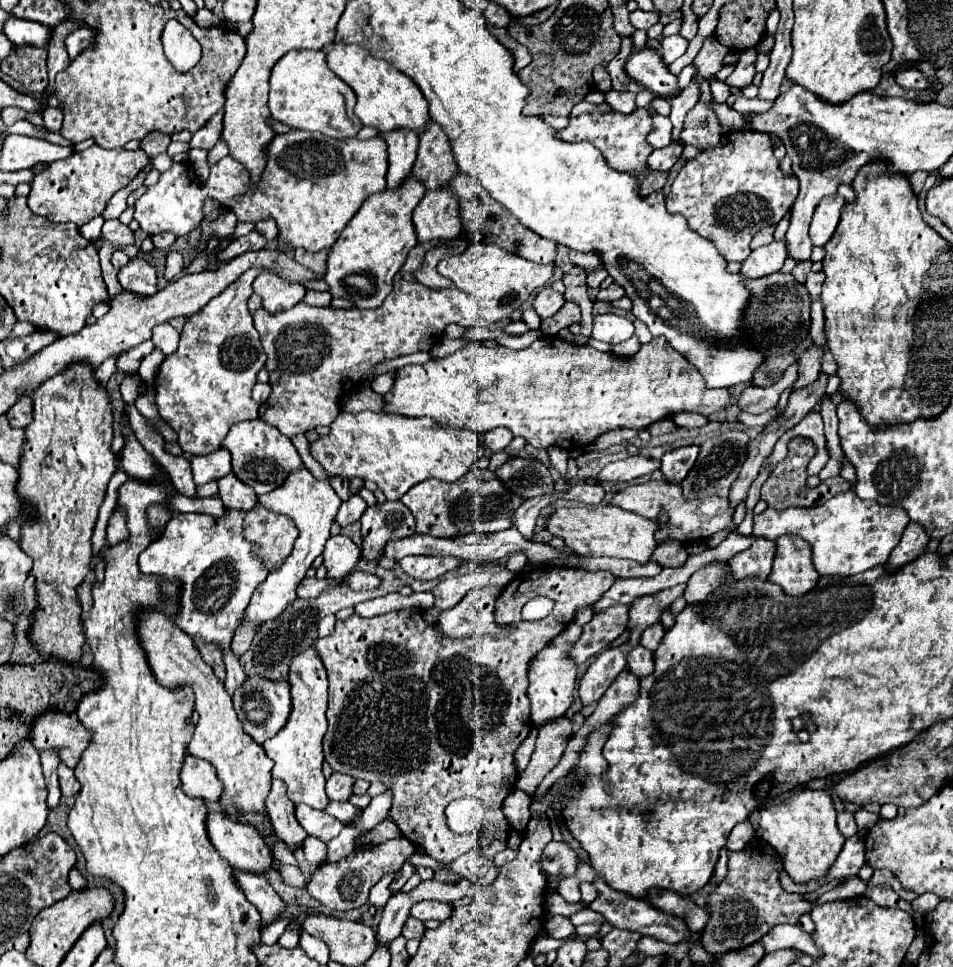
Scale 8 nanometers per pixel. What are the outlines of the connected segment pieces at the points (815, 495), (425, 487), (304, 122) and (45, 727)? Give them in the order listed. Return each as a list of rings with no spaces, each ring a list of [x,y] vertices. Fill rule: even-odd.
[[[794,437],[790,443],[788,443],[788,457],[784,461],[780,461],[774,471],[770,473],[770,477],[766,479],[766,483],[762,485],[762,499],[774,507],[774,509],[786,509],[786,507],[814,507],[814,505],[822,505],[826,503],[826,499],[838,495],[838,493],[844,493],[850,489],[850,483],[842,477],[832,477],[832,479],[826,479],[822,481],[818,487],[810,489],[806,485],[806,467],[810,463],[810,459],[814,457],[816,453],[816,447],[810,439],[804,439],[804,437]]]
[[[472,467],[464,477],[454,483],[446,483],[440,479],[426,479],[410,491],[406,491],[400,501],[412,511],[416,519],[416,533],[418,535],[432,535],[432,537],[460,537],[468,533],[496,533],[502,529],[512,527],[514,511],[526,501],[516,493],[510,493],[498,481],[498,475],[490,469]]]
[[[290,51],[272,69],[268,107],[272,119],[292,129],[320,131],[334,139],[356,137],[362,123],[354,115],[354,91],[326,65],[324,51]]]
[[[48,711],[34,719],[28,741],[40,753],[56,749],[60,763],[74,767],[78,763],[78,755],[90,741],[90,731],[80,725],[74,713]]]

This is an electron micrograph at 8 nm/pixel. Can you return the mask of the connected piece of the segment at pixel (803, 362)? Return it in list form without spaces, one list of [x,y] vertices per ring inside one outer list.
[[[810,345],[808,351],[800,357],[800,361],[798,361],[798,365],[800,365],[798,381],[794,383],[794,391],[804,389],[806,385],[812,385],[818,379],[818,375],[820,375],[820,357],[822,357],[822,349],[818,349],[814,345]]]

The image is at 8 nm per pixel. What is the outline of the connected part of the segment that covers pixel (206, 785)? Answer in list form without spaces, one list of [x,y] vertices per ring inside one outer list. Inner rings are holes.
[[[190,753],[186,755],[182,763],[180,781],[182,781],[182,789],[190,797],[200,797],[210,803],[216,803],[220,799],[222,783],[216,779],[214,767],[208,761],[202,761],[200,757],[194,757]]]

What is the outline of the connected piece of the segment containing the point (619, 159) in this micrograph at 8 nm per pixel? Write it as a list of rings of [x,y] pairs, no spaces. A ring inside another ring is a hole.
[[[636,109],[630,115],[624,113],[590,113],[590,115],[578,115],[578,117],[568,117],[568,127],[562,131],[556,131],[556,137],[566,141],[566,143],[578,143],[578,141],[588,141],[592,143],[608,161],[608,165],[616,171],[626,171],[632,173],[632,177],[640,185],[642,195],[650,195],[654,191],[662,191],[662,187],[668,181],[668,173],[658,173],[652,171],[646,165],[646,159],[654,149],[646,145],[646,133],[650,133],[652,125],[652,115],[646,109]]]

